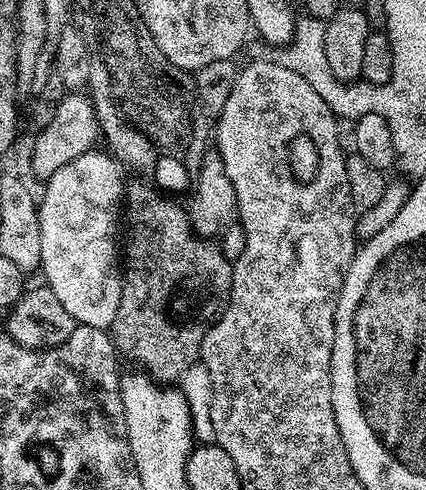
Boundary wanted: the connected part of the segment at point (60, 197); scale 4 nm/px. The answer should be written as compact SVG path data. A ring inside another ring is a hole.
M89 152L78 156L78 160L70 160L66 168L60 168L52 178L47 179L44 199L41 197L38 202L42 236L40 264L43 281L58 296L58 300L62 300L76 323L108 330L113 325L122 301L122 270L118 265L118 250L116 254L116 213L120 210L126 182L120 179L121 167L111 153L96 153Z

